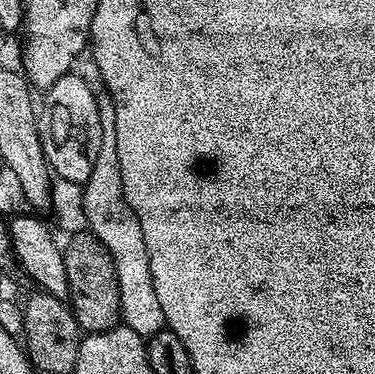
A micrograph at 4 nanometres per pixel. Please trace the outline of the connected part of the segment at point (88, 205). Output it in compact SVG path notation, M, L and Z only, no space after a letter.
M85 49L78 57L74 57L74 65L71 74L77 75L84 81L90 89L90 93L96 95L98 116L102 125L102 143L98 152L98 159L94 162L94 167L90 172L90 177L82 186L84 189L84 208L86 209L87 230L106 245L110 257L114 261L114 269L118 273L118 291L120 293L120 317L123 326L134 329L134 333L150 337L154 333L165 330L164 314L162 304L158 302L158 293L154 293L154 277L150 273L150 257L146 249L146 237L142 237L142 225L130 209L130 205L124 196L122 189L122 169L118 169L118 121L114 118L114 101L102 81L102 69L98 69L98 61L94 61L91 50Z

